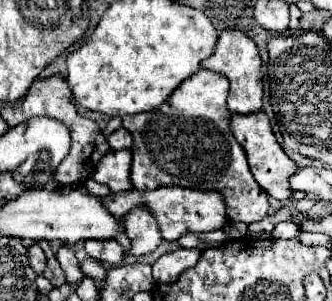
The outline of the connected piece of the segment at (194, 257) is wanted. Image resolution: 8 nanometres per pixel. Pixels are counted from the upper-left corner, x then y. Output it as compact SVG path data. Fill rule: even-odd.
M179 248L175 252L163 254L155 264L153 264L153 278L157 284L173 284L181 272L191 268L199 260L201 252L199 250L185 250Z

